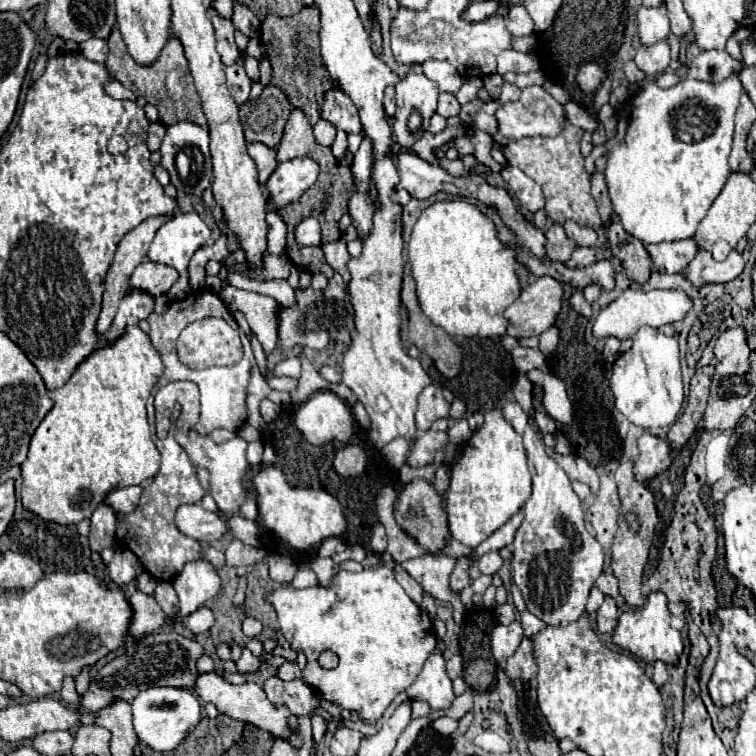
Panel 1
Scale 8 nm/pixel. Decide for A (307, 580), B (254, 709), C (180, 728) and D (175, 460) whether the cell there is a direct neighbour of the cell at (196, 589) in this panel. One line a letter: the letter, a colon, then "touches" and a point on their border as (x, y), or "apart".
A: apart
B: apart
C: apart
D: touches (183, 566)

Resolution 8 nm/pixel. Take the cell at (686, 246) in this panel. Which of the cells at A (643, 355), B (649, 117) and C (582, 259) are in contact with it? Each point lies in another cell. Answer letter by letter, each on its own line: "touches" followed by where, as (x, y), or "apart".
A: apart
B: touches (668, 241)
C: apart

